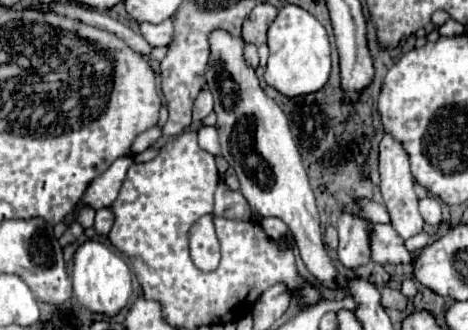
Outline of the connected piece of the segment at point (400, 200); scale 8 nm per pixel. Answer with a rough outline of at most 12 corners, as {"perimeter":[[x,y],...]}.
{"perimeter":[[385,135],[379,173],[385,209],[403,239],[421,233],[425,221],[409,157]]}

